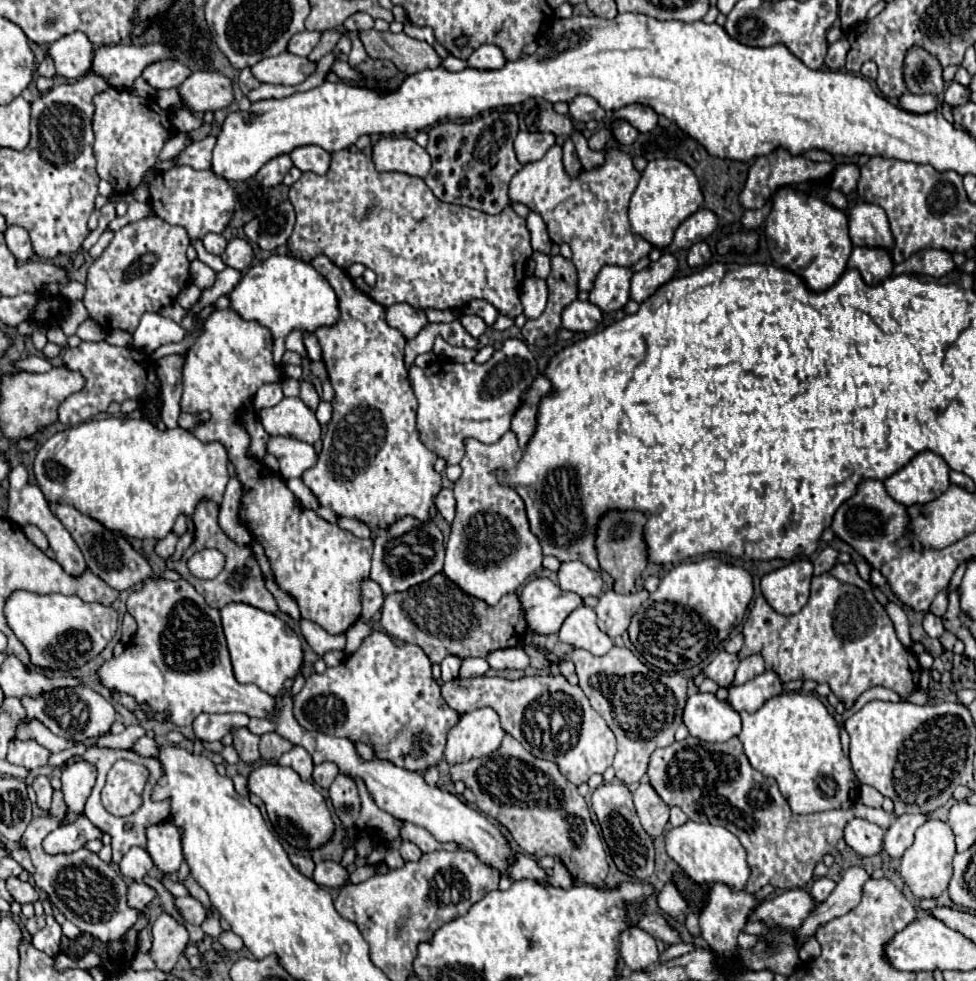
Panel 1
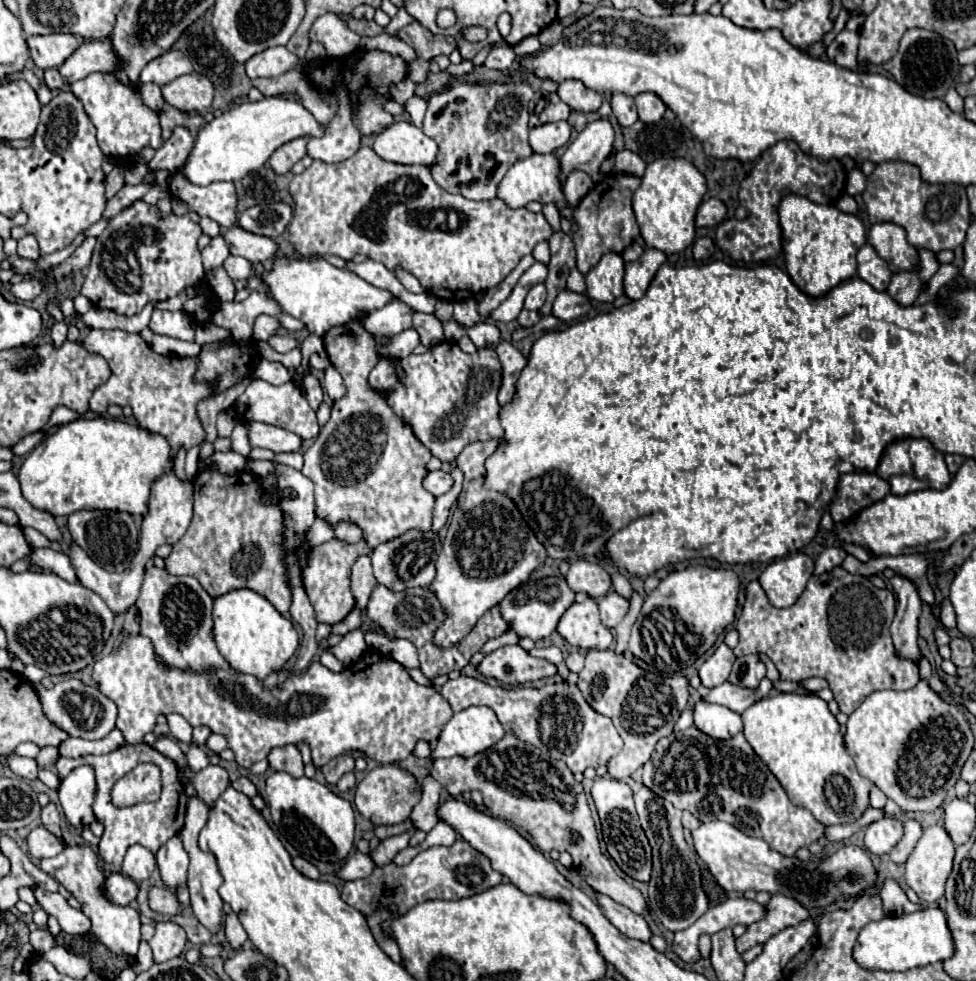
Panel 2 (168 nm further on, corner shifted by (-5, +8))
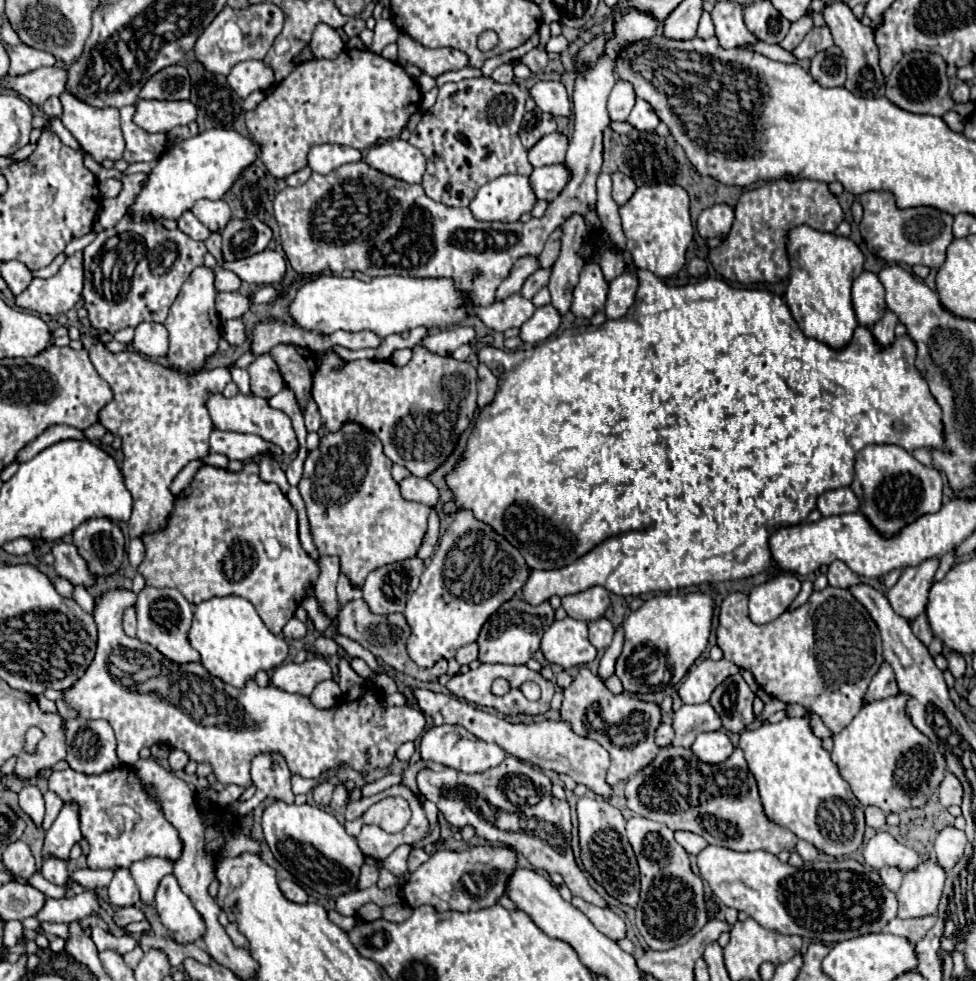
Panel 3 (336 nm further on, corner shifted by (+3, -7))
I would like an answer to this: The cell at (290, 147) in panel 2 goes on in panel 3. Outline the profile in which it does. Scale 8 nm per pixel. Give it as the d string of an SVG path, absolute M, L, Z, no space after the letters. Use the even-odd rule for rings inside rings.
M352 48L340 52L332 60L306 60L294 66L294 70L274 88L272 94L264 98L264 102L258 104L258 108L246 112L246 126L260 146L260 160L268 172L272 172L276 178L286 178L308 164L306 156L316 144L334 142L352 146L356 150L366 150L382 140L400 136L410 116L420 108L420 102L422 92L418 82L408 76L400 64L390 62L370 50Z

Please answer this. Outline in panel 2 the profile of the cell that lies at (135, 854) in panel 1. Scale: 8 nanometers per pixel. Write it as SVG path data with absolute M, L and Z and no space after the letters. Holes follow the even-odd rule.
M132 845L124 857L122 873L132 877L134 881L142 883L150 877L150 873L156 869L156 857L152 851L148 851L142 845Z

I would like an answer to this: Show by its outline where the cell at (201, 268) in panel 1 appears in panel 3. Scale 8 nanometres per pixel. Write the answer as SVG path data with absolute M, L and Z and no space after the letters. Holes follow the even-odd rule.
M220 292L216 296L216 310L222 320L240 318L250 308L250 298L240 292Z

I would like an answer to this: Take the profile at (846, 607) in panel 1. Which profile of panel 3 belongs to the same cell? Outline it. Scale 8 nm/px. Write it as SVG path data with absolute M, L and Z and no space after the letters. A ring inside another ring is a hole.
M826 586L820 592L812 592L806 604L792 612L784 612L774 622L754 624L748 616L748 598L742 592L734 592L724 598L718 614L716 630L718 646L724 658L734 662L738 668L750 670L758 686L772 698L786 704L800 704L810 712L818 714L826 728L836 734L840 732L864 706L864 692L882 664L882 642L874 620L868 616L866 608L844 588Z

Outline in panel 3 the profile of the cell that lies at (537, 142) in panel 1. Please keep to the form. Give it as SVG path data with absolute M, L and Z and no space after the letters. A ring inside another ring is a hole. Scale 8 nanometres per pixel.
M552 132L532 146L532 150L528 152L528 158L532 166L562 164L566 150L568 150L568 138L560 132Z

